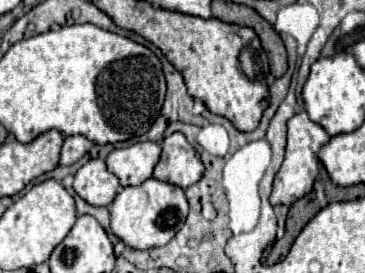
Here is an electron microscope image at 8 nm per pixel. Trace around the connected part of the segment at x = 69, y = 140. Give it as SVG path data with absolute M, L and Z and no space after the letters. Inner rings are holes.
M83 135L65 137L63 149L61 149L61 165L71 165L71 163L79 161L91 147L93 147L93 141L89 141Z

